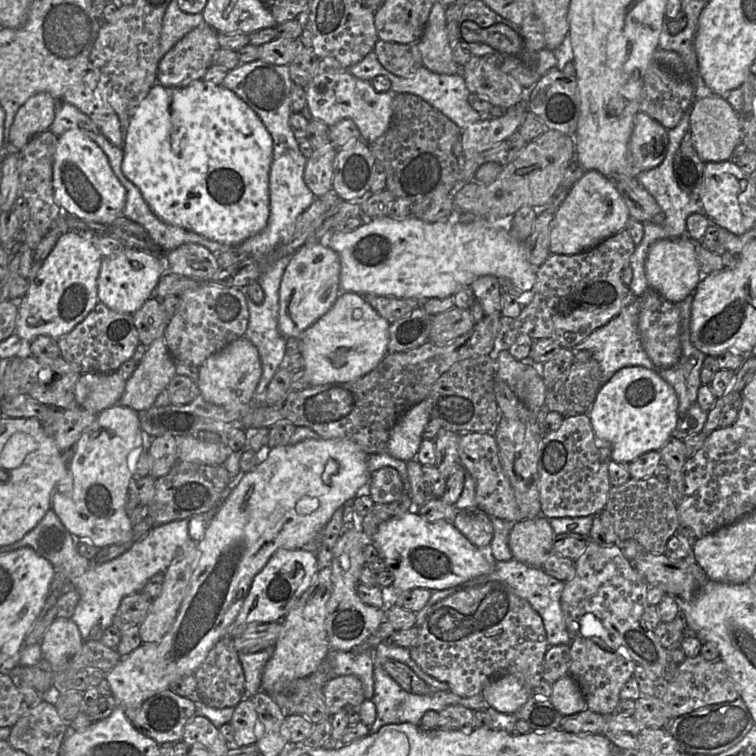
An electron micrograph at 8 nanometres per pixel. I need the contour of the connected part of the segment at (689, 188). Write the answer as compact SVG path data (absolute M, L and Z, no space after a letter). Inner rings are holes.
M679 146L674 155L673 171L679 187L694 200L700 200L705 162L694 147Z

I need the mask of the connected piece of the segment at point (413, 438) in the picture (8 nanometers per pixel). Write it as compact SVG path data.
M426 398L407 410L392 428L387 452L394 458L408 462L414 459L423 440L425 426L431 419L432 403Z

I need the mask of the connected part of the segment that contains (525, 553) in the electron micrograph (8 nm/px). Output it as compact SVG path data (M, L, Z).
M541 515L534 519L515 522L508 538L513 559L531 567L541 568L554 552L556 535L550 521Z

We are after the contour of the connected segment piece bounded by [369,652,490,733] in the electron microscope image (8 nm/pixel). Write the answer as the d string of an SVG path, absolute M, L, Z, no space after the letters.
M374 652L374 669L373 669L374 695L372 701L376 707L376 719L374 723L369 727L370 733L376 733L382 726L386 724L411 723L419 725L421 718L425 712L433 710L439 713L448 705L453 705L453 704L460 704L471 709L472 711L484 711L487 714L489 714L490 706L480 695L469 698L463 698L450 691L434 691L431 695L417 695L406 692L384 670L383 664L388 659L401 662L393 655L384 654L375 656Z

